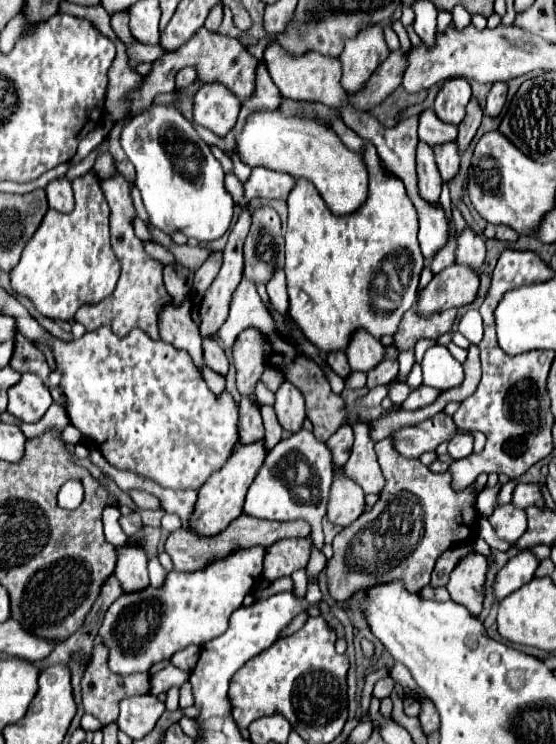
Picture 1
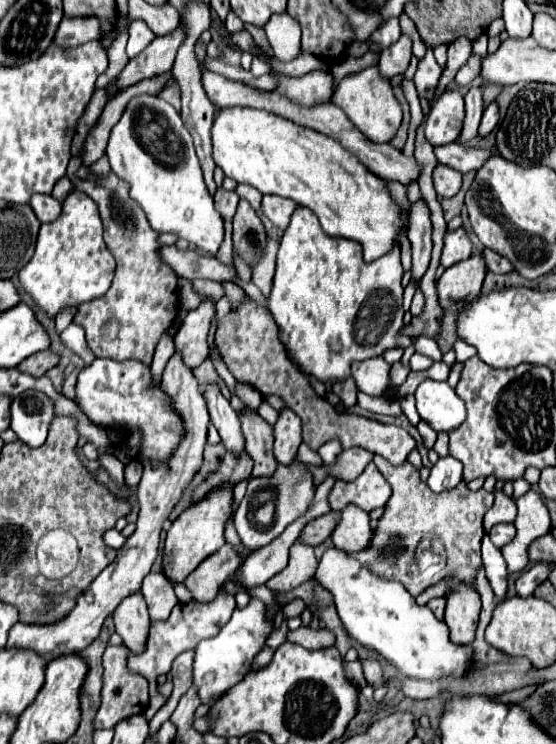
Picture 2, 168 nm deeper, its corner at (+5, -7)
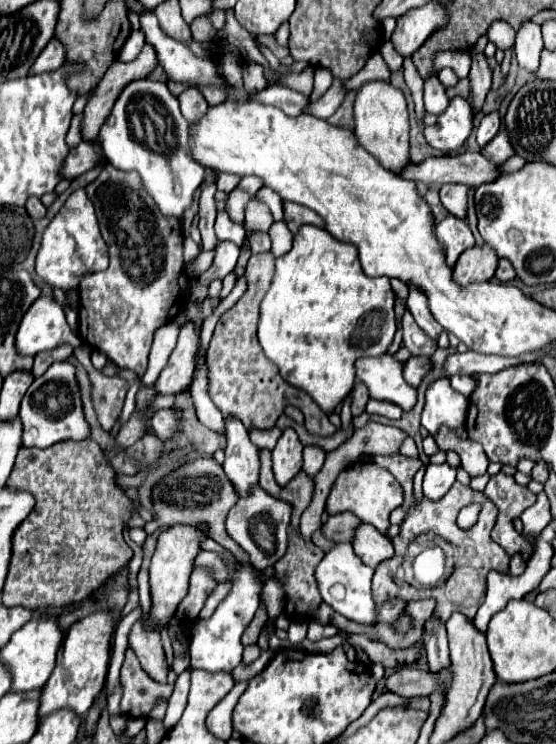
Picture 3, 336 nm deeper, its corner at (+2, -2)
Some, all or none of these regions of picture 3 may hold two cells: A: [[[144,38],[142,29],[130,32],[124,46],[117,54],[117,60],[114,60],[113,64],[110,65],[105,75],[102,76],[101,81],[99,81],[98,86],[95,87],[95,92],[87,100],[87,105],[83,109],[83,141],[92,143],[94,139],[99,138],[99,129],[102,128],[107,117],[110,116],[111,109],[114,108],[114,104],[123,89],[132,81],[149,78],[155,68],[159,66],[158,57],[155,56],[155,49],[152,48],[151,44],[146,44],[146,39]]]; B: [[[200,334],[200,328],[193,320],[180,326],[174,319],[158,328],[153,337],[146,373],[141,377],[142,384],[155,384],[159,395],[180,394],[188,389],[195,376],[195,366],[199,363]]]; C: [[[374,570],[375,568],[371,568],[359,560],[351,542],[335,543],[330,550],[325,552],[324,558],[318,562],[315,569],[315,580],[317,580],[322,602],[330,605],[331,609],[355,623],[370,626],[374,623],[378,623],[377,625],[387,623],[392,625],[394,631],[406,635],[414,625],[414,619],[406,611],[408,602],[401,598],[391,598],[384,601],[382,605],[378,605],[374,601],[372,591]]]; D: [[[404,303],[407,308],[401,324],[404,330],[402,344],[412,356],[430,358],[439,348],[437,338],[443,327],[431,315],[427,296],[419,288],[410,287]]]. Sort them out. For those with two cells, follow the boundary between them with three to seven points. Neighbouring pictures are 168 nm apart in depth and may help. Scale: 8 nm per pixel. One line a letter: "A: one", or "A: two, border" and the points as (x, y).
A: two, border (145, 43), (139, 53), (131, 60), (117, 60)
B: two, border (181, 326), (174, 348), (154, 381), (155, 383)
C: one
D: two, border (407, 307), (415, 322), (436, 340)

